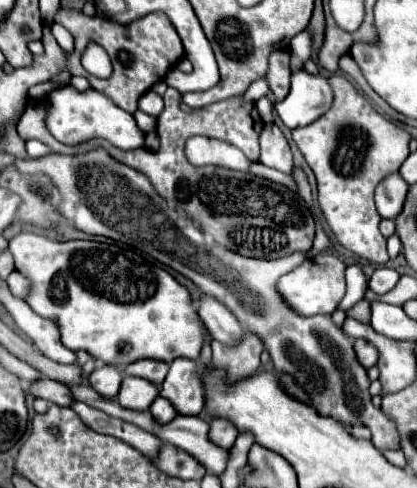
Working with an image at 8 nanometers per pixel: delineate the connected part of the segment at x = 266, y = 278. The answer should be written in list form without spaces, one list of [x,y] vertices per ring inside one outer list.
[[[103,149],[79,157],[55,153],[43,159],[27,157],[19,161],[17,167],[27,173],[43,173],[55,183],[57,199],[53,203],[79,231],[127,243],[191,279],[201,291],[207,291],[207,295],[221,299],[221,303],[231,309],[245,329],[255,331],[265,341],[275,369],[291,373],[311,395],[311,403],[321,415],[329,415],[341,423],[367,425],[377,449],[399,447],[395,423],[391,423],[391,419],[387,419],[381,409],[371,403],[367,369],[355,363],[353,341],[331,323],[331,315],[299,317],[291,315],[291,311],[281,305],[275,283],[283,273],[303,263],[305,253],[265,261],[247,259],[225,247],[209,245],[191,219],[181,217],[153,191],[145,175],[115,163],[115,159],[111,159]]]

